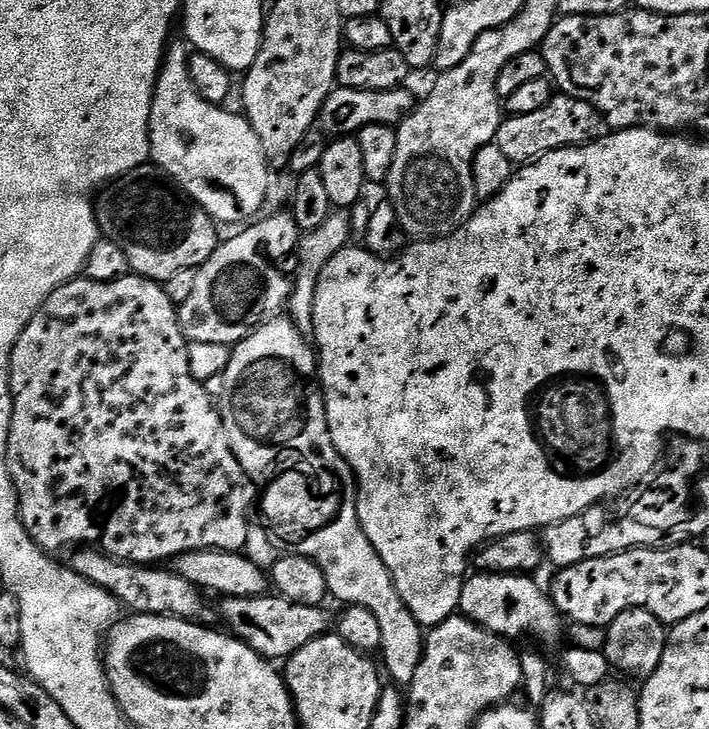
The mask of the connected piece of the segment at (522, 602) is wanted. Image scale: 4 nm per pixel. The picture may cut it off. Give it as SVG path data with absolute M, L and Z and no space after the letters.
M481 571L480 576L475 576L475 574L469 575L467 579L465 579L464 585L462 586L462 594L460 595L460 607L458 609L459 615L465 616L467 620L473 620L475 624L478 626L482 626L487 632L493 632L496 636L502 636L507 638L509 641L516 642L516 639L519 636L528 636L532 635L534 639L541 640L544 644L552 644L555 642L559 636L562 636L562 628L560 632L560 624L562 625L562 617L556 605L552 603L551 595L546 594L545 589L544 592L539 588L538 585L535 584L533 577L528 574L517 574L514 576L504 576L500 572L485 572Z

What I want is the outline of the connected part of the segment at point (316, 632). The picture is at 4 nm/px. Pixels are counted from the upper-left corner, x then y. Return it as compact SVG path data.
M265 594L254 598L238 598L229 596L221 599L218 612L225 620L227 631L241 640L250 650L266 660L273 662L287 661L302 646L314 642L320 636L329 635L334 624L334 616L327 612L327 607L302 606L298 602L290 602L279 594Z

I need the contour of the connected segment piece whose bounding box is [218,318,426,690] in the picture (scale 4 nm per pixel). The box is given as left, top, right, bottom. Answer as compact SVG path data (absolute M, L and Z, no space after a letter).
M292 319L267 320L260 328L253 330L241 344L232 348L232 357L222 377L224 401L221 399L218 404L220 416L224 420L224 429L239 463L244 460L244 450L300 448L324 450L328 464L332 464L332 468L338 468L340 478L334 478L332 482L302 482L302 478L296 474L282 476L278 498L280 502L284 502L284 498L286 502L290 502L290 498L294 498L294 486L300 486L298 500L304 500L300 502L304 504L304 512L322 528L326 528L326 524L336 522L336 518L330 520L334 516L334 510L338 510L338 506L334 504L340 502L336 494L348 492L340 522L318 534L316 546L306 546L308 540L304 540L302 544L298 544L298 550L302 558L310 558L320 567L322 574L326 574L326 586L333 601L341 600L341 605L344 606L357 604L370 610L370 614L378 618L378 627L382 629L382 646L378 656L382 661L383 671L387 679L388 676L392 679L389 681L395 687L407 690L414 682L418 662L422 662L426 632L402 602L386 562L382 562L378 550L374 550L370 538L366 538L366 530L362 530L356 505L356 475L346 458L338 454L334 438L330 438L324 393L319 383L314 382L317 372L317 353L313 345L296 329Z

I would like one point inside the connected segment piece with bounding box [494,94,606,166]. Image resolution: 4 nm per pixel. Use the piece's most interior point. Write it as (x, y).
(566, 122)

